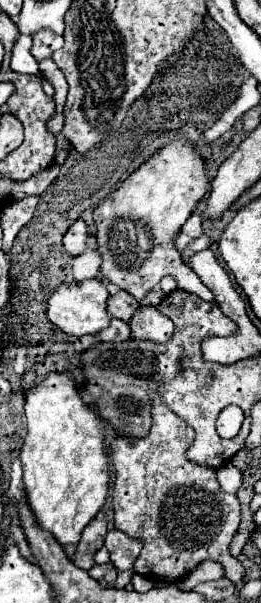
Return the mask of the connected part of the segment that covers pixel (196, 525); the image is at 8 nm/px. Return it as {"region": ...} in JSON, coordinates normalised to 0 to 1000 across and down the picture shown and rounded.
{"region":[[[625,667],[586,673],[586,706],[556,726],[448,723],[418,736],[418,763],[441,783],[433,846],[441,876],[548,892],[548,909],[510,945],[563,959],[655,955],[686,962],[808,925],[862,939],[885,965],[931,959],[931,939],[877,919],[877,902],[916,876],[916,829],[839,813],[824,779],[724,766],[709,746],[747,716]]]}

